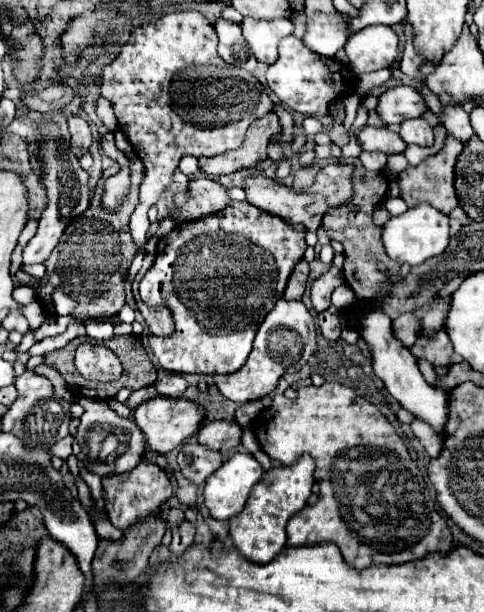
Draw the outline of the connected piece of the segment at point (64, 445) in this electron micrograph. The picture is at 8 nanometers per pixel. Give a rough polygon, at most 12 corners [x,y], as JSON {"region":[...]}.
{"region":[[70,434],[52,445],[52,453],[66,461],[72,453]]}

